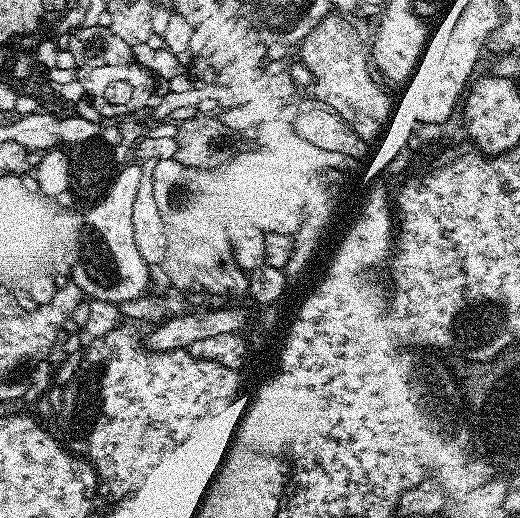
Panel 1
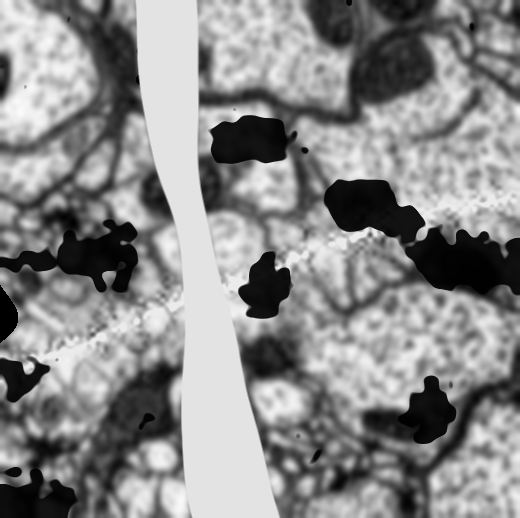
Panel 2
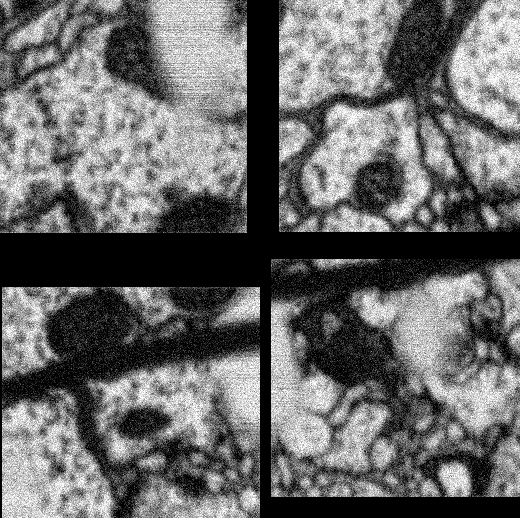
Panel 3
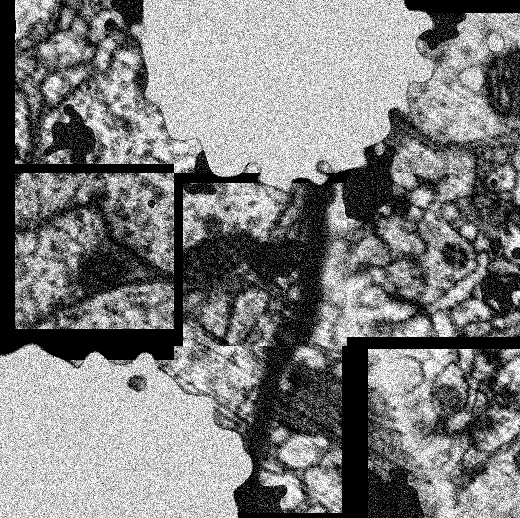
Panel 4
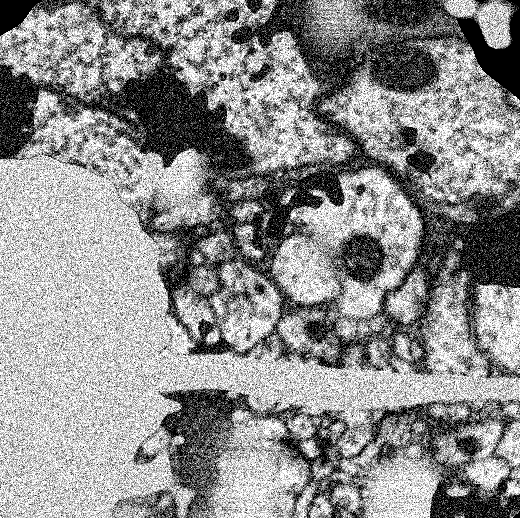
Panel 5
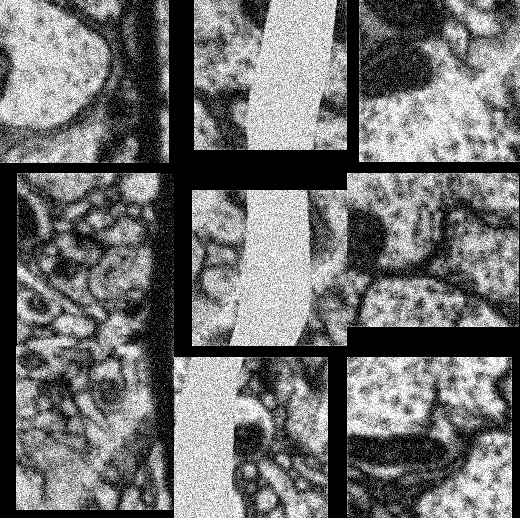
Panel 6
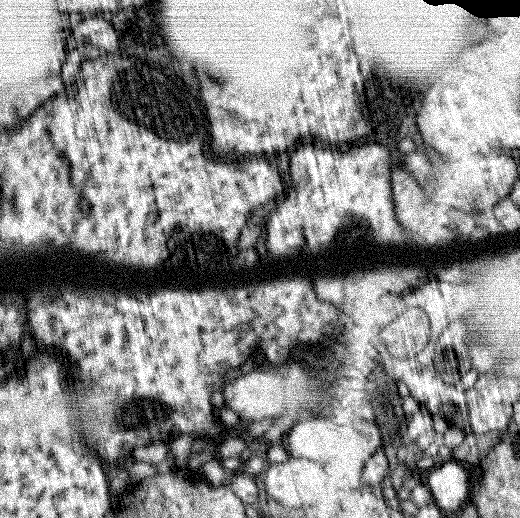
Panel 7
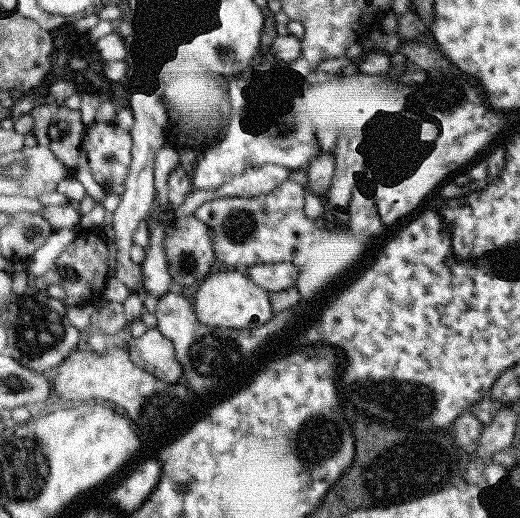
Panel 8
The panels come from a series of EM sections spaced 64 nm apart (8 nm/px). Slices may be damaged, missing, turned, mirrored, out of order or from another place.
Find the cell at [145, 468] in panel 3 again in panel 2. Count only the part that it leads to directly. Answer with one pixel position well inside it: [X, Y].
[379, 457]

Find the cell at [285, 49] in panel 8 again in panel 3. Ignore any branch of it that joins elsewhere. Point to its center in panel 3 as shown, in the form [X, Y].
[250, 499]

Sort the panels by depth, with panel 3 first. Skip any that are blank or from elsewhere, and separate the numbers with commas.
3, 7, 2, 4, 5, 6, 1, 8

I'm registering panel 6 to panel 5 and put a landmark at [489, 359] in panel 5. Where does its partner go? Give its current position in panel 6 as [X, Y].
[23, 131]

